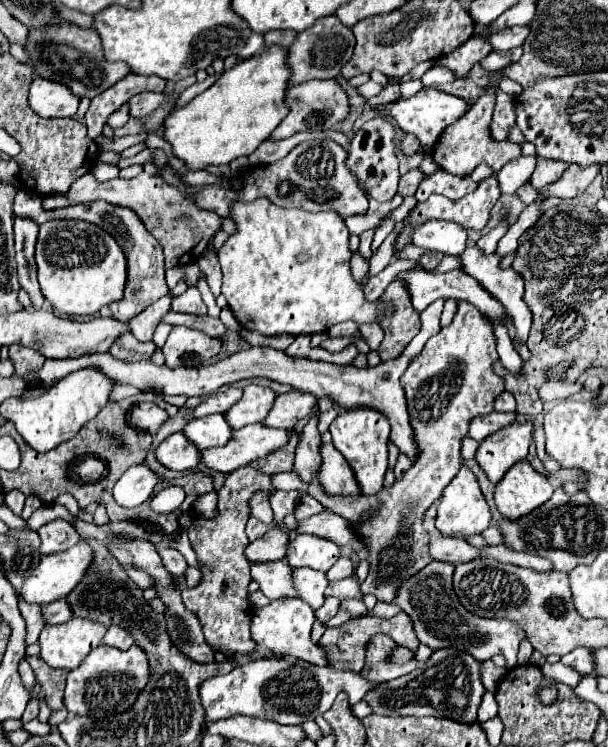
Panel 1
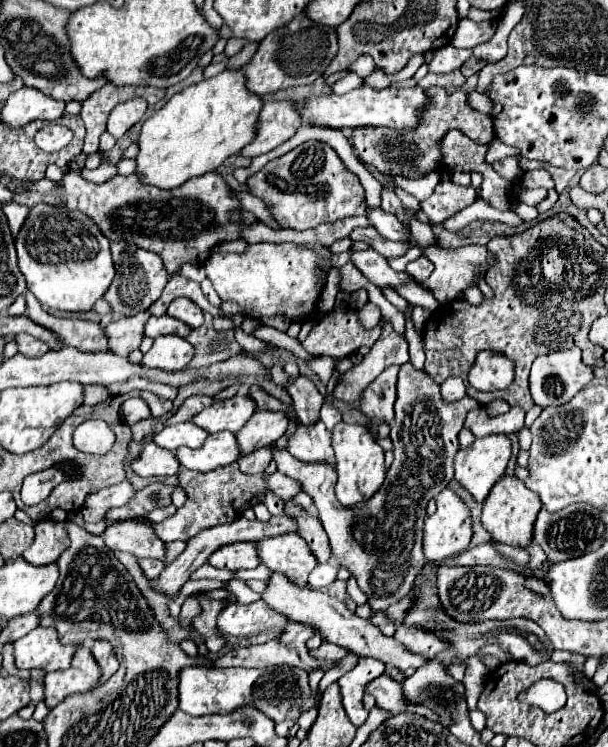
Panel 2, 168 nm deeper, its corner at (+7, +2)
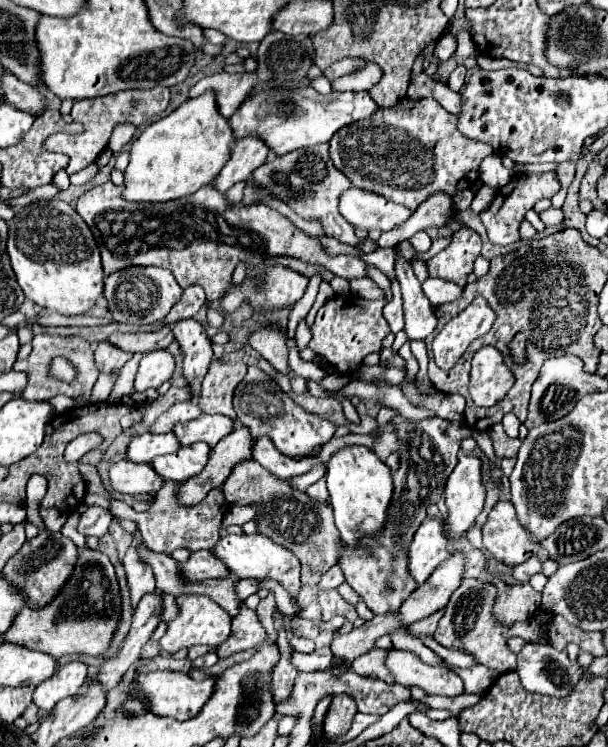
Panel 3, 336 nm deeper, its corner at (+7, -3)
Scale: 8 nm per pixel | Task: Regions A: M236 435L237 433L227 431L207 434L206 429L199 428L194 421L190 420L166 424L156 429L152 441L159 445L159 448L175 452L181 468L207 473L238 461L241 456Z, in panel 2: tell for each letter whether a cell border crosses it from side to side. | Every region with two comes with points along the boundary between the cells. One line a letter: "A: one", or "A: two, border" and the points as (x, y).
A: two, border (209, 434), (202, 444), (197, 447), (183, 445), (174, 451)

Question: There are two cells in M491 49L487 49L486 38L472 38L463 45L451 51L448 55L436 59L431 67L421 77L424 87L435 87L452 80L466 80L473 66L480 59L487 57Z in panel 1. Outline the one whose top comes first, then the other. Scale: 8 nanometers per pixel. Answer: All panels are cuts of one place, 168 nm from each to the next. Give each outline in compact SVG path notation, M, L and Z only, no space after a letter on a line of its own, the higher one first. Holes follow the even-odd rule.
M472 38L465 41L463 45L451 51L448 55L436 59L435 66L445 66L454 72L460 80L466 80L473 66L480 59L487 57L491 49L487 49L486 38Z
M433 66L421 77L424 87L435 87L442 83L451 83L453 79L457 80L458 77L445 66Z

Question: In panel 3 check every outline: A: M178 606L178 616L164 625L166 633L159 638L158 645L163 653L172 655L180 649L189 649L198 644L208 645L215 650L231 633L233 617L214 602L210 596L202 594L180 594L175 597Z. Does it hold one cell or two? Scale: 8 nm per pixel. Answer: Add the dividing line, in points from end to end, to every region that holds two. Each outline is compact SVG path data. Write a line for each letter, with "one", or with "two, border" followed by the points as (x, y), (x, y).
A: one

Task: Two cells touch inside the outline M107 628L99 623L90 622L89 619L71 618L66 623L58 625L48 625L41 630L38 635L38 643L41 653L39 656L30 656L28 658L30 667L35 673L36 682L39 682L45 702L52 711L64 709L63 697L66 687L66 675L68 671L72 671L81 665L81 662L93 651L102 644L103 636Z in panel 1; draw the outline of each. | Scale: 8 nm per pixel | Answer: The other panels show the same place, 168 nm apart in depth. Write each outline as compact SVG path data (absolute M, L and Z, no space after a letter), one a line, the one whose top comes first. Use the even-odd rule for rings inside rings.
M71 618L66 623L48 625L38 635L39 658L48 667L72 671L102 644L107 628L89 619Z
M30 656L28 658L30 667L35 673L36 682L39 682L45 702L52 711L64 709L63 697L66 687L66 675L68 673L65 669L57 669L46 666L38 656Z

